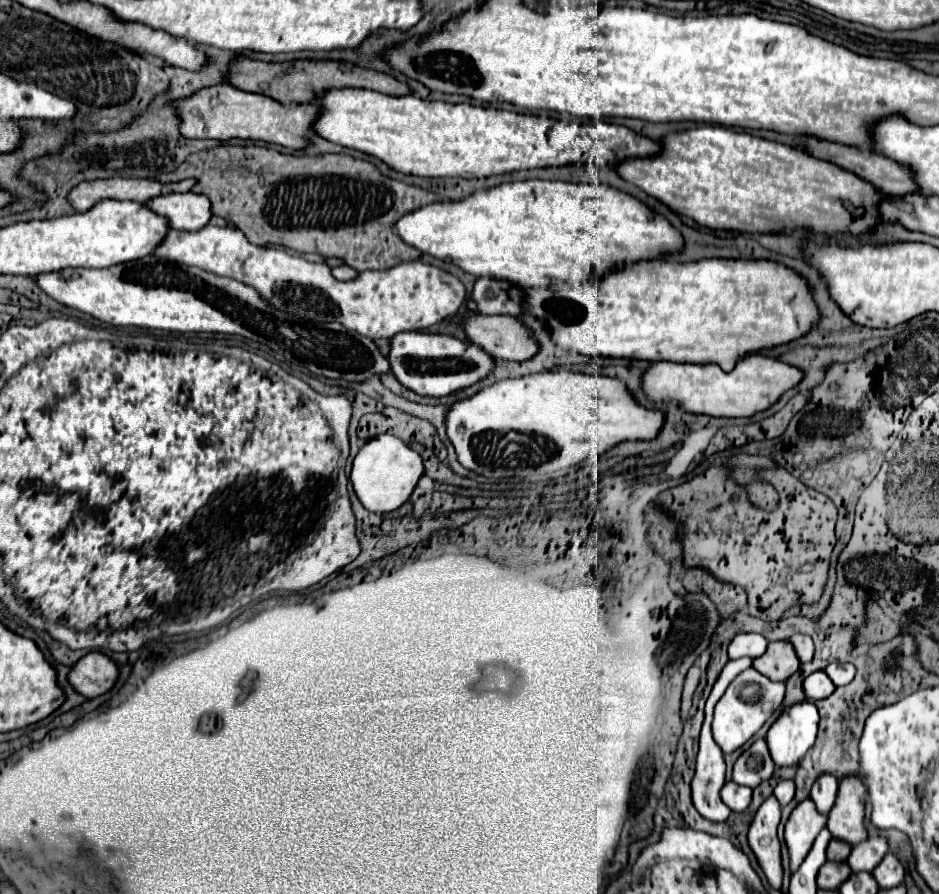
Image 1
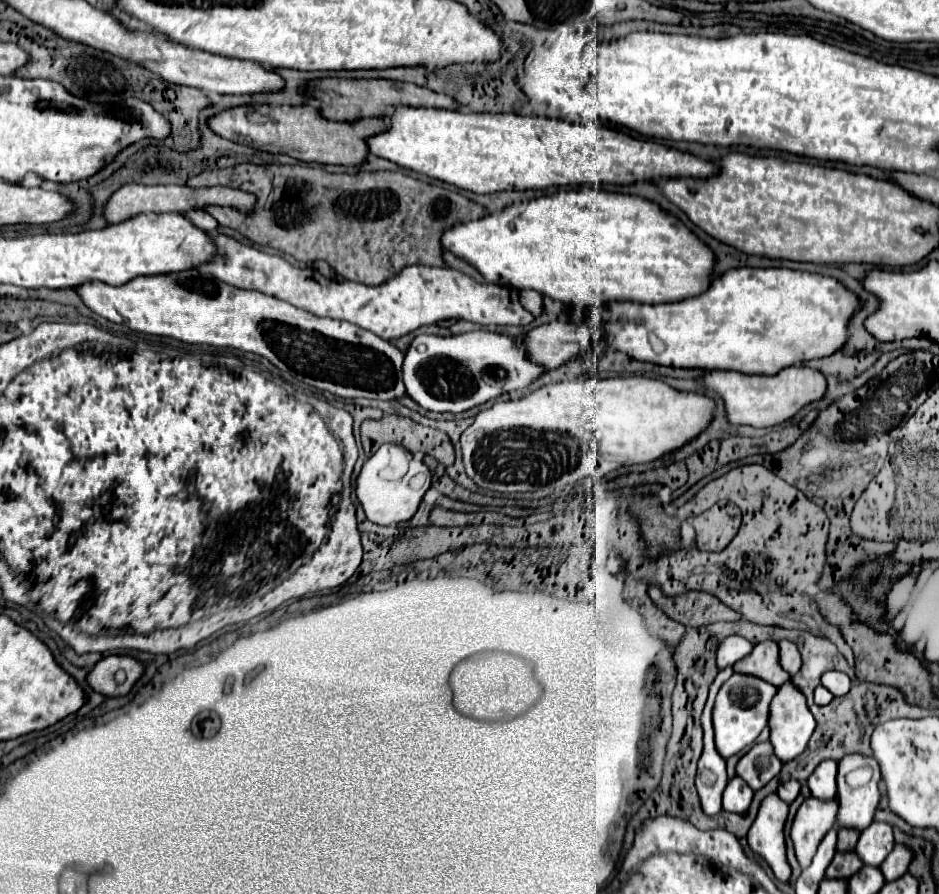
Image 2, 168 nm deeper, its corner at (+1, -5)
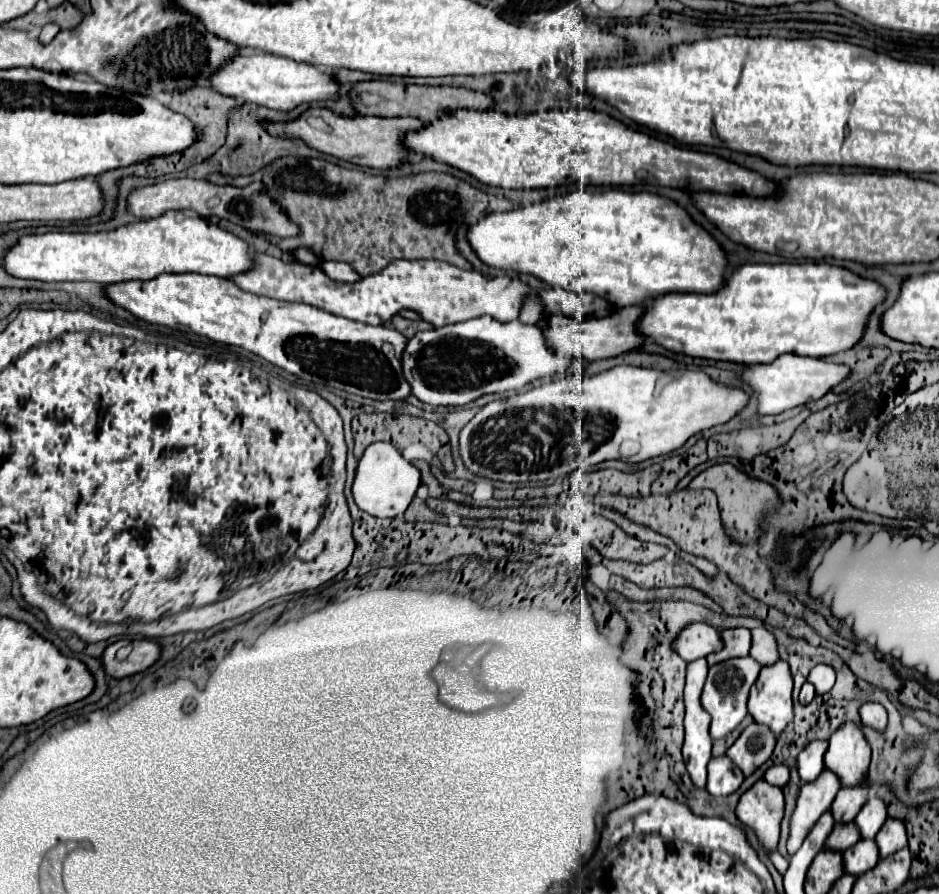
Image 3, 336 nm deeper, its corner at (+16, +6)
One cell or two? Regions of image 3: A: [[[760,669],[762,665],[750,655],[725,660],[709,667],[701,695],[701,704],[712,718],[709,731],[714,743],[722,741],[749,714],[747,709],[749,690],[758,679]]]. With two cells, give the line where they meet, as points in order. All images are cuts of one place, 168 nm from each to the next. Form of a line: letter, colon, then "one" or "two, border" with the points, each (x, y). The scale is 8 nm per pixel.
A: one

